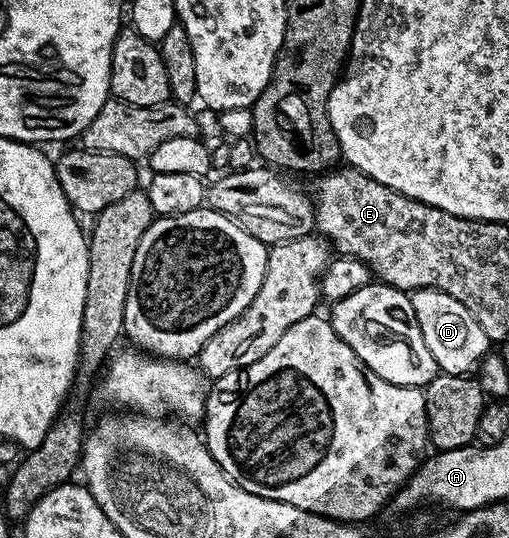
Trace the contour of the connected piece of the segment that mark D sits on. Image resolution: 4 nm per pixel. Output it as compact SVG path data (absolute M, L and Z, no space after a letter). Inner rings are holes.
M429 287L411 292L410 298L416 324L422 329L422 341L426 341L426 349L430 349L437 368L446 375L471 376L490 353L490 341L482 325L474 321L470 309L466 309L462 301L454 301L450 293Z

